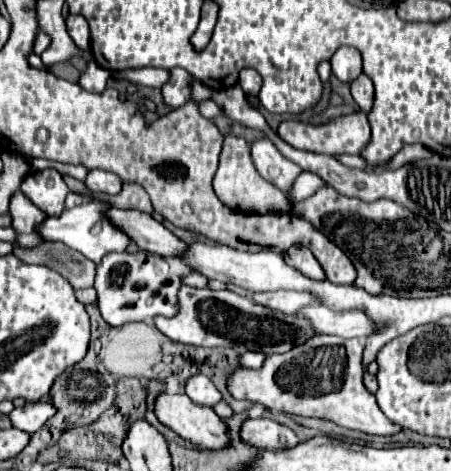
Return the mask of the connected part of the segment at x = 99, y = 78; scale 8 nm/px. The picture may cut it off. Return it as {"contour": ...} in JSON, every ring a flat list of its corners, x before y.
{"contour":[[89,61,87,63,87,69,81,73,79,77,79,85,85,89,85,91,91,91,91,93,101,93,107,85,107,79,111,77,111,73,107,69,101,69,97,63]]}

